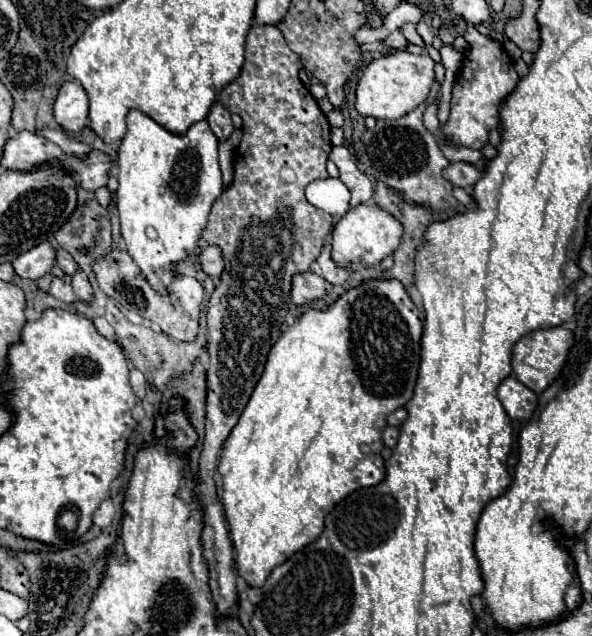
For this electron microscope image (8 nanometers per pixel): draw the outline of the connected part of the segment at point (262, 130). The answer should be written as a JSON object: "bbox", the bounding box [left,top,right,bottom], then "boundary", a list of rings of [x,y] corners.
{"bbox":[197,26,333,616],"boundary":[[[251,26],[245,42],[245,62],[241,74],[229,82],[217,96],[217,100],[231,112],[239,114],[243,120],[243,138],[239,146],[233,150],[233,180],[223,188],[221,196],[215,200],[209,222],[203,230],[203,240],[209,246],[219,246],[225,260],[225,270],[219,276],[219,284],[215,286],[209,304],[207,304],[207,348],[211,366],[207,370],[209,394],[207,394],[207,422],[205,422],[205,444],[199,458],[199,484],[197,496],[201,500],[201,508],[205,508],[205,528],[203,528],[203,548],[205,560],[209,564],[209,586],[213,600],[217,604],[217,612],[221,616],[231,614],[237,608],[235,600],[235,560],[233,546],[229,542],[227,520],[223,514],[223,506],[217,500],[213,474],[217,468],[217,456],[227,440],[229,432],[237,424],[241,412],[245,410],[249,396],[261,378],[269,348],[277,342],[285,314],[291,310],[293,302],[289,300],[291,292],[291,276],[297,272],[307,272],[309,264],[319,256],[323,248],[323,240],[333,226],[333,218],[311,206],[305,198],[305,186],[317,178],[327,178],[325,162],[331,152],[331,126],[321,112],[317,100],[299,80],[301,60],[287,46],[285,38],[275,26]]]}

